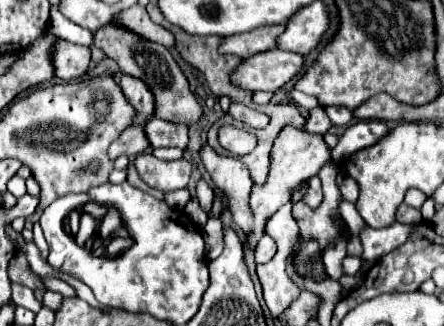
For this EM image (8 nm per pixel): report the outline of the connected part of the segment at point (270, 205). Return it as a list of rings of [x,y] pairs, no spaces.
[[[285,125],[285,129],[277,135],[277,141],[271,149],[271,167],[269,167],[269,177],[265,185],[253,185],[249,207],[253,211],[253,233],[247,233],[247,249],[255,249],[257,241],[265,235],[265,225],[281,205],[291,203],[293,189],[297,189],[299,183],[311,179],[323,163],[329,161],[329,147],[325,145],[321,135],[311,135],[303,129],[293,129],[293,125]]]

